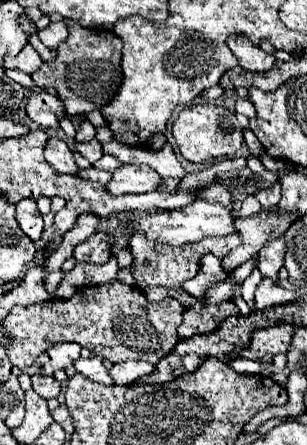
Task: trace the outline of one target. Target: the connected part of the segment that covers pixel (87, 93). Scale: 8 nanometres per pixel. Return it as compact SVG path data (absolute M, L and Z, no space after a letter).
M65 20L69 26L69 38L59 44L57 58L43 62L41 68L31 76L39 88L57 92L71 116L83 114L93 108L101 108L113 100L121 84L121 48L123 42L111 30L83 28L77 22Z

